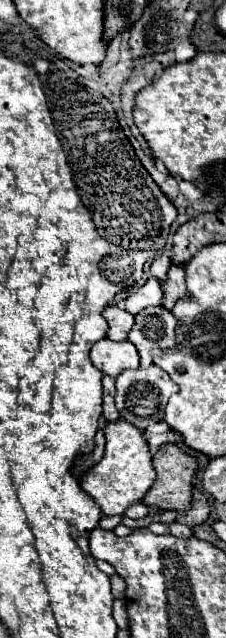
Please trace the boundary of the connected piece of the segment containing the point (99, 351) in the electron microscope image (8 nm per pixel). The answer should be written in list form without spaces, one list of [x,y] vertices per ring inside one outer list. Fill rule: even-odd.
[[[100,340],[90,350],[92,364],[108,376],[118,376],[126,368],[138,368],[138,350],[130,340]]]

